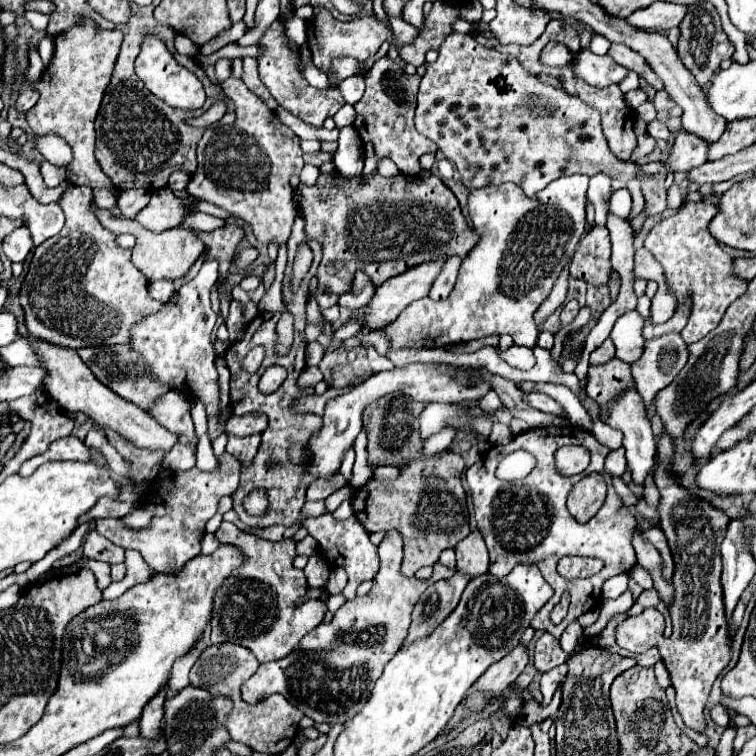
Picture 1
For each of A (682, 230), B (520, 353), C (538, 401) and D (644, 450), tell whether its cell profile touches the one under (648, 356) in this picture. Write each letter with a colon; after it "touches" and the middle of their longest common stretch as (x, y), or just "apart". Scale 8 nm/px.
A: touches (683, 339)
B: apart
C: apart
D: touches (642, 397)

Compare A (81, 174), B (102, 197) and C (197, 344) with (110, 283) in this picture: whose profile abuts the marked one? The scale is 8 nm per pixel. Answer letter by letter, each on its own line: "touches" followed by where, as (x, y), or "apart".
A: touches (82, 185)
B: touches (91, 199)
C: touches (141, 321)

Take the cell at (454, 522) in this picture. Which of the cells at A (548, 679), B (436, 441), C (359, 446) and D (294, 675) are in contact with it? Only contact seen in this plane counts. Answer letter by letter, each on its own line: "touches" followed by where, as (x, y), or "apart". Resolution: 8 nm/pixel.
A: apart
B: touches (434, 454)
C: touches (363, 483)
D: touches (403, 552)

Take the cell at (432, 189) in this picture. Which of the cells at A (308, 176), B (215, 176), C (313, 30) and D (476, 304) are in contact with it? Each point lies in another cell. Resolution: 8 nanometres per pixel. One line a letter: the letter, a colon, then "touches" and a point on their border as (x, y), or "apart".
A: touches (308, 184)
B: touches (294, 201)
C: apart
D: touches (476, 244)

